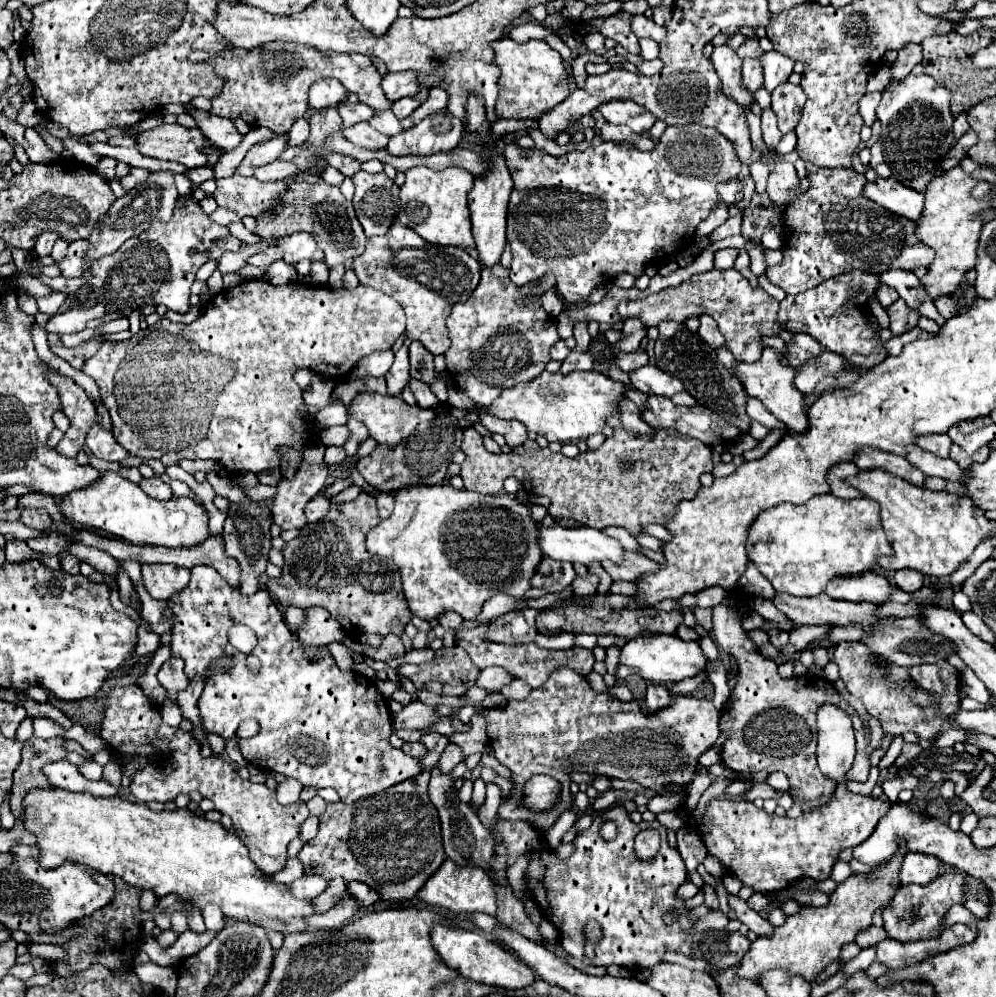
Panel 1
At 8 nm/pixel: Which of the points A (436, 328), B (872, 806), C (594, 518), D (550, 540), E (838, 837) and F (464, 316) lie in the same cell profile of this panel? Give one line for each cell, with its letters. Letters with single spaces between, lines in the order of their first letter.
A
B E
C
D
F

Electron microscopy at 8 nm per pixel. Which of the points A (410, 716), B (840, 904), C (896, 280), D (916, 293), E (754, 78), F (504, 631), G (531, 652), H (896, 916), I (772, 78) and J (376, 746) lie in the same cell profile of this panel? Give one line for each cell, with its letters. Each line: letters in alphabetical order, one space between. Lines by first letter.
A
B
C D
E
F
G
H
I
J

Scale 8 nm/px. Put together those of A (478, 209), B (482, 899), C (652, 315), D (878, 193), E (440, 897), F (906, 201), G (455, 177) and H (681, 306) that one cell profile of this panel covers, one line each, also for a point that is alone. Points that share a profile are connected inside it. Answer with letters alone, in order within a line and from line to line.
A
B E
C H
D F
G

